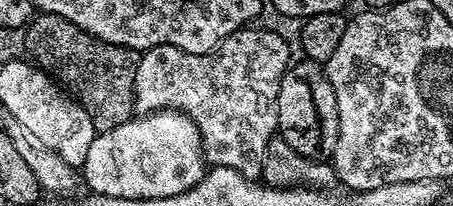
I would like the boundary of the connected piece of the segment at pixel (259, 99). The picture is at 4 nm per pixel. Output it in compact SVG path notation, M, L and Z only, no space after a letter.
M246 27L237 30L236 33L226 37L220 45L211 53L188 53L179 47L170 45L160 45L151 47L141 53L141 62L135 71L135 99L133 108L138 114L158 113L160 109L178 109L180 113L186 113L197 125L197 130L201 136L201 149L205 153L205 160L210 166L218 165L227 167L231 171L239 171L239 175L250 179L257 179L261 176L263 167L263 151L267 151L267 143L277 133L277 96L279 95L279 83L283 79L286 69L291 64L289 57L289 45L277 33L272 33L269 29L253 29L257 27Z

